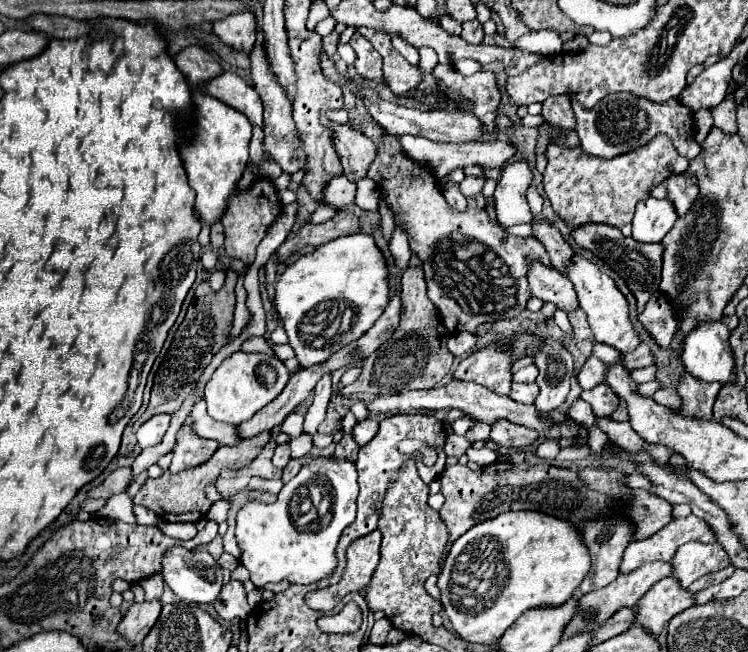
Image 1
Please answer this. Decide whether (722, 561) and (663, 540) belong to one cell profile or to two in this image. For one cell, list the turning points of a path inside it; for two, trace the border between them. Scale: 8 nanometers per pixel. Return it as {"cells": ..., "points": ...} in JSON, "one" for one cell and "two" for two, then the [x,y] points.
{"cells":"two","points":[[670,561],[683,544],[694,541],[700,543],[717,542]]}

